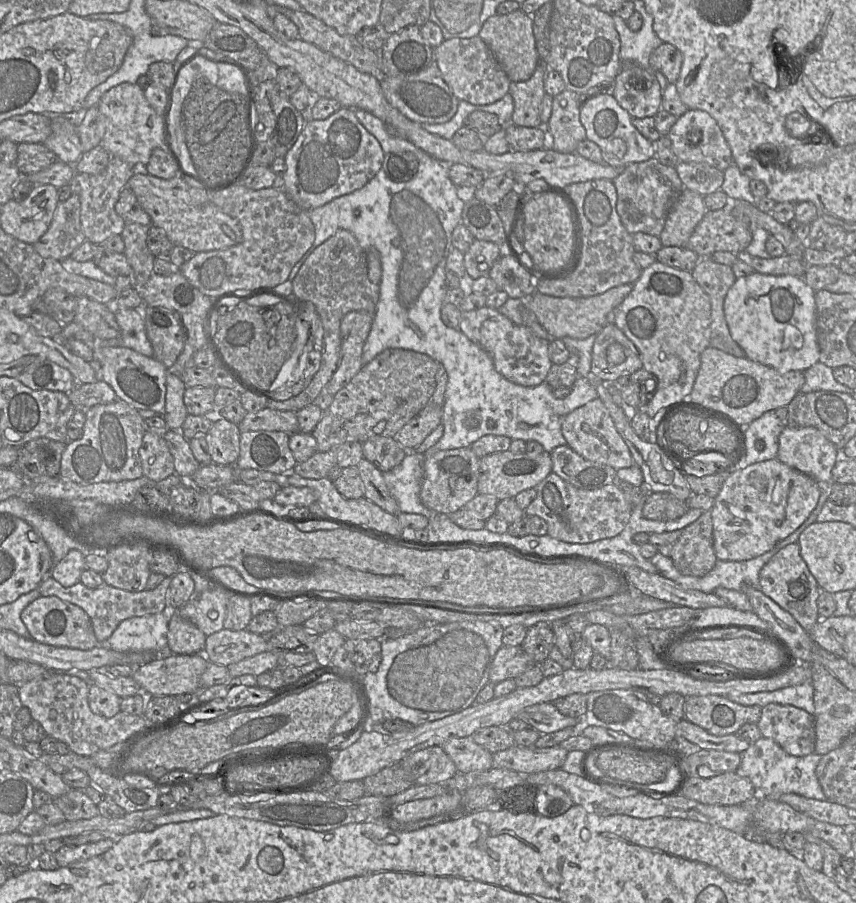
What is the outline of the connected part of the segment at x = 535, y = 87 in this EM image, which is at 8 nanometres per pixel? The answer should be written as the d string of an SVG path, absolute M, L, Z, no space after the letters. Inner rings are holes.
M539 59L535 72L527 81L511 82L508 93L514 100L511 123L521 127L536 128L542 125L541 103L546 94L544 81L547 63Z

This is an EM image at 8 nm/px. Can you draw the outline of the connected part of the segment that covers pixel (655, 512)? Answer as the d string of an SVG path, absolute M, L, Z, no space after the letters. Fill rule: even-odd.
M651 492L645 501L642 513L646 519L656 521L672 521L686 513L688 506L668 492Z

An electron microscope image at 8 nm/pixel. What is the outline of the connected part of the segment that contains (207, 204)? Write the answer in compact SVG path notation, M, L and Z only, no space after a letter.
M145 166L136 169L127 182L141 208L150 216L154 226L161 228L174 246L182 246L194 253L221 250L242 241L239 223L223 213L209 199L199 183L176 176L161 179L148 174Z

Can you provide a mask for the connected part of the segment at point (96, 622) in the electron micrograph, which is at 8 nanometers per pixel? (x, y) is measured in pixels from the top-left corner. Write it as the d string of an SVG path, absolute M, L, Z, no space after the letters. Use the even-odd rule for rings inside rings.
M47 576L38 586L40 596L56 596L63 601L72 603L82 608L89 616L98 644L104 643L115 631L118 625L132 617L142 617L160 612L168 612L167 592L172 577L165 577L164 580L153 590L141 592L130 592L118 589L103 583L98 588L88 588L81 582L63 587L51 576Z

